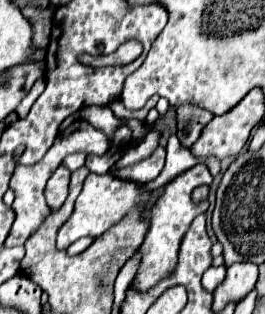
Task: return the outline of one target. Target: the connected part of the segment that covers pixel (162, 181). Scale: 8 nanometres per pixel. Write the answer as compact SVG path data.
M176 134L170 136L166 145L166 163L165 166L155 180L147 183L146 189L153 191L168 183L178 174L188 170L195 164L205 164L211 174L219 174L219 160L215 156L207 156L207 158L197 158L191 152L183 147Z

